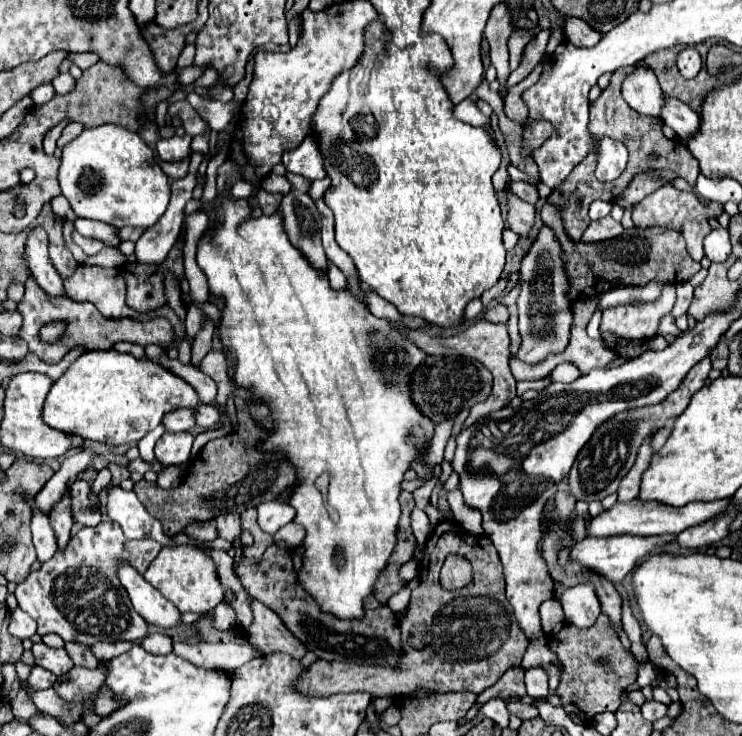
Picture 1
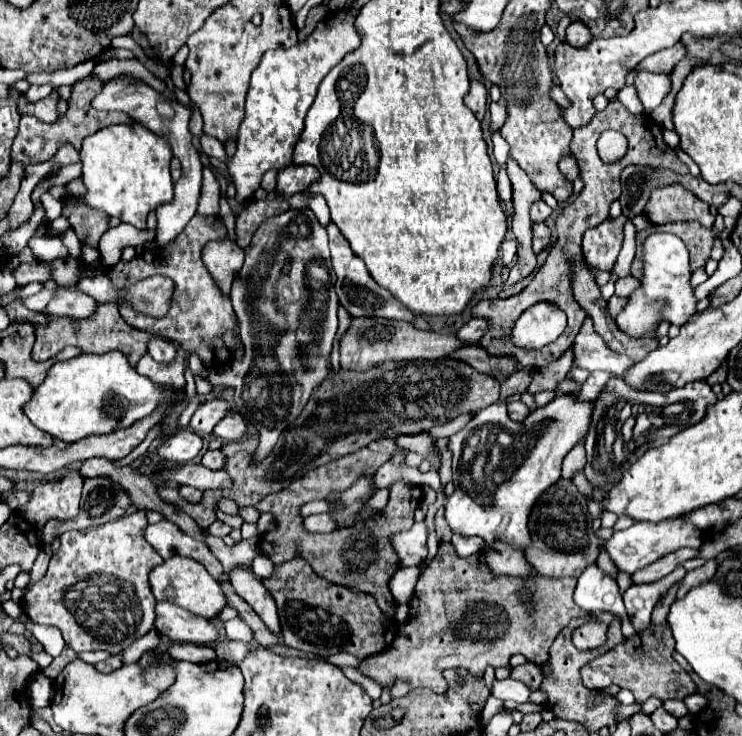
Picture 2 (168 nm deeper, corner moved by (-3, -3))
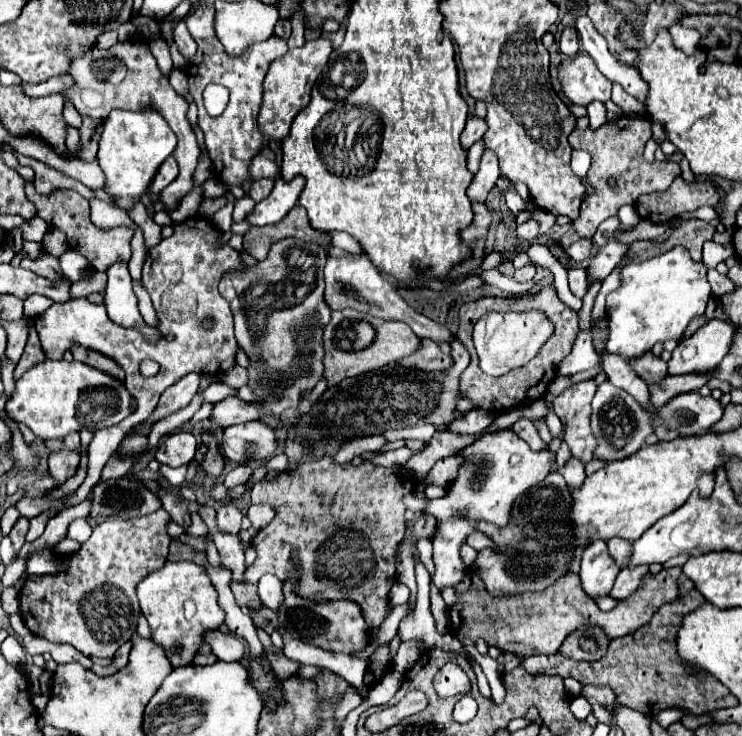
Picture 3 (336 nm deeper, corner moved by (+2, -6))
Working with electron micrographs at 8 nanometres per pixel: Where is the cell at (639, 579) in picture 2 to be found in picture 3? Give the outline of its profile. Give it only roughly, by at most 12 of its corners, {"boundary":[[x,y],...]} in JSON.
{"boundary":[[648,567],[622,569],[612,597],[628,599],[650,573]]}

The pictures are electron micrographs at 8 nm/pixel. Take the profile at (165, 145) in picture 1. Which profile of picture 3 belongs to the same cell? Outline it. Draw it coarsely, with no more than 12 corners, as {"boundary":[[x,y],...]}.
{"boundary":[[174,157],[156,173],[156,185],[152,185],[152,199],[156,193],[176,179],[178,163]]}

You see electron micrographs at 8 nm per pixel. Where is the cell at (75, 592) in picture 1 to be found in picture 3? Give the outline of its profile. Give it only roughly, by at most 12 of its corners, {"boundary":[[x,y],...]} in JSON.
{"boundary":[[168,513],[96,525],[30,575],[26,627],[110,665],[162,569]]}

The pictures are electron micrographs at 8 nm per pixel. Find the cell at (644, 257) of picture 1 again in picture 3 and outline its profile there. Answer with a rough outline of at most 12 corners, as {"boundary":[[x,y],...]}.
{"boundary":[[676,221],[664,249],[682,245],[694,261],[716,233],[714,221]]}

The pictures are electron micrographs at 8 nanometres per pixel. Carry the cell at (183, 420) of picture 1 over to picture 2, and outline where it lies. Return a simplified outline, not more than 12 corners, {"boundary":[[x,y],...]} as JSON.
{"boundary":[[209,400],[197,408],[189,426],[211,434],[233,410],[227,400]]}

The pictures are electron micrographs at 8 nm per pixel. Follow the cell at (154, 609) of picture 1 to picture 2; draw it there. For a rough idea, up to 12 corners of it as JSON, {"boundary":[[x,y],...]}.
{"boundary":[[157,602],[155,628],[175,642],[211,644],[213,620]]}

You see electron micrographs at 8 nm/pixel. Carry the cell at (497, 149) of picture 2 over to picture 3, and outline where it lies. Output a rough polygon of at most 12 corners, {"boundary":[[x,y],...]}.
{"boundary":[[514,187],[504,189],[504,201],[514,213],[524,209],[524,199]]}

